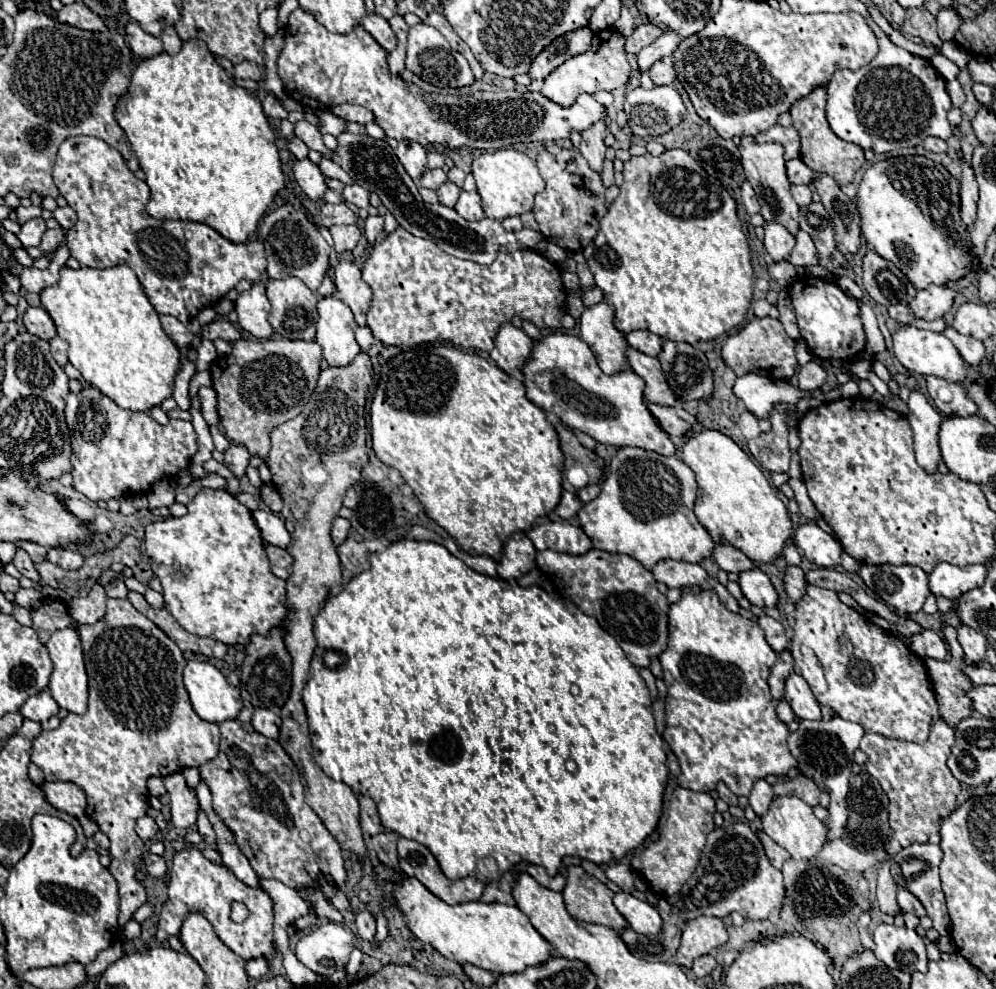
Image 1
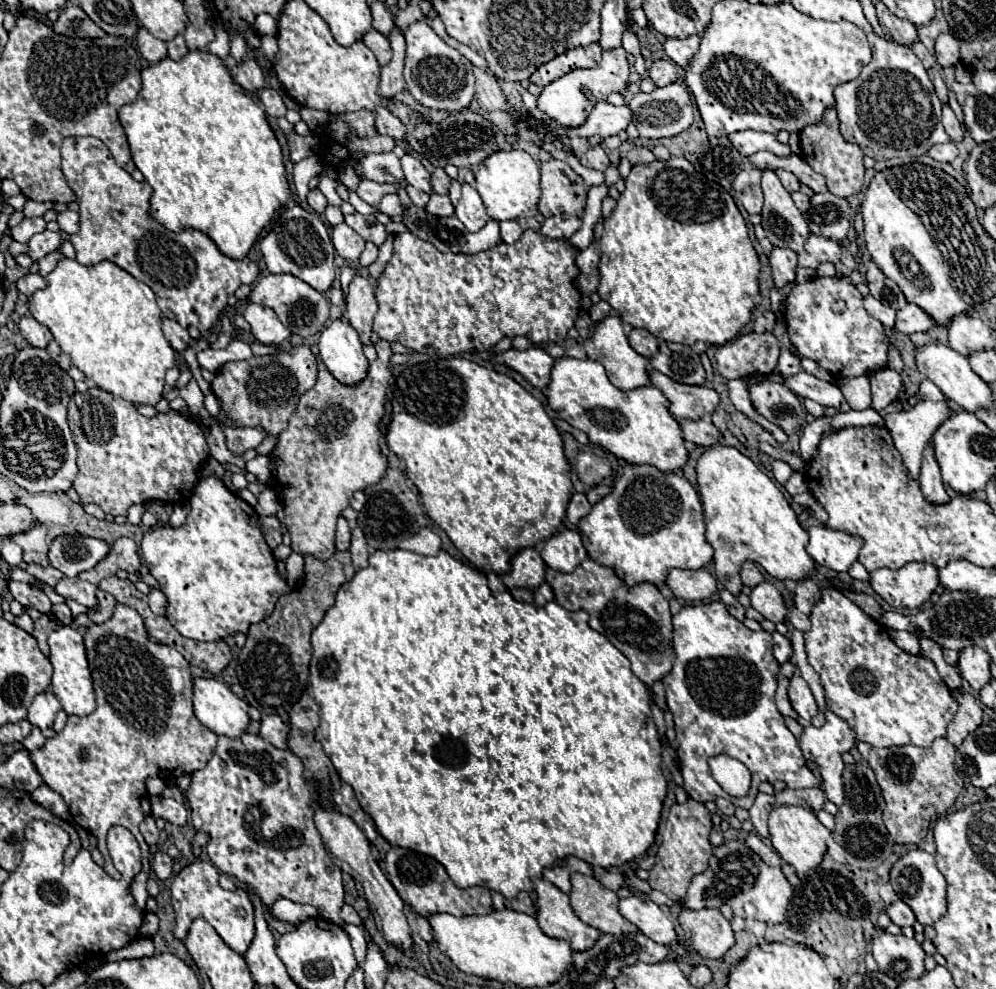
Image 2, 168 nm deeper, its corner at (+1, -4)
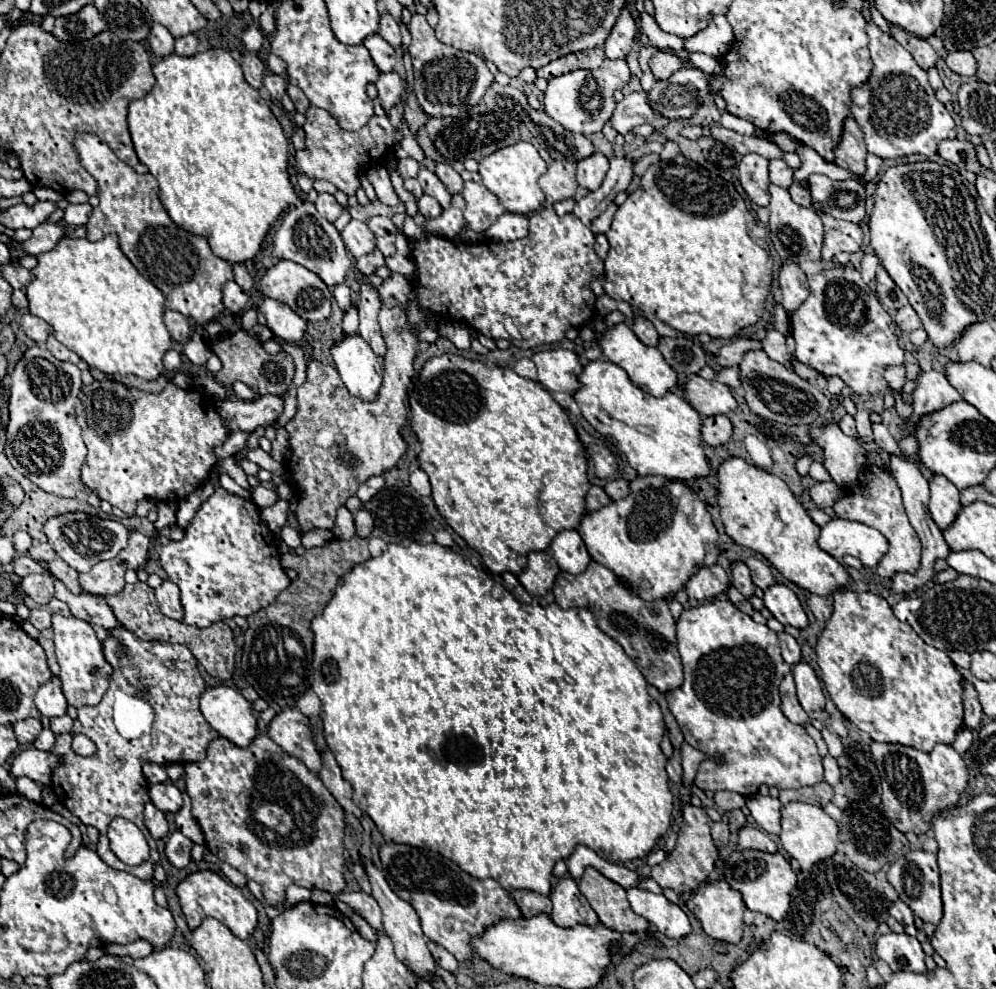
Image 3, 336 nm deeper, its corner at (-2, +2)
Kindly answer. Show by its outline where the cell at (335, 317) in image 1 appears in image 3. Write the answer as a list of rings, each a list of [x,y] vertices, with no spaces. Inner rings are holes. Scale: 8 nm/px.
[[[359,337],[341,339],[331,355],[335,367],[353,397],[363,401],[375,401],[379,397],[379,387],[383,383],[383,361],[371,351],[371,347]]]

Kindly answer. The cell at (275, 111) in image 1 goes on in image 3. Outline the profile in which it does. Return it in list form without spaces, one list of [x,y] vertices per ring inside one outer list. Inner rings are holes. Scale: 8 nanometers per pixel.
[[[269,73],[263,83],[265,83],[265,87],[269,89],[271,99],[275,99],[275,101],[279,101],[279,99],[285,95],[285,91],[287,91],[287,79],[285,79],[283,75]]]

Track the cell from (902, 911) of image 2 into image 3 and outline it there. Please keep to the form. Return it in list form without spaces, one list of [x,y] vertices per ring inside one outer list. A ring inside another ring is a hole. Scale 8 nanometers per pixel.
[[[903,901],[893,903],[891,909],[889,909],[889,913],[891,913],[891,917],[893,917],[897,923],[901,923],[901,925],[913,925],[913,911],[911,911]]]

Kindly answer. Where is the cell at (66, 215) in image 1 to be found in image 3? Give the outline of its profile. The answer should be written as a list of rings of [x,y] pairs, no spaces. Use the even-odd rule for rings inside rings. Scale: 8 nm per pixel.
[[[83,203],[83,205],[69,205],[65,209],[65,221],[69,225],[85,225],[89,215],[91,215],[91,205],[89,203]]]

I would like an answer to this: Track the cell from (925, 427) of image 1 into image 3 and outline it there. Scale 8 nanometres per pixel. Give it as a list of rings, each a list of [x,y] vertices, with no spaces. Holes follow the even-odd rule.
[[[935,475],[935,479],[931,481],[929,511],[931,511],[931,517],[941,531],[951,527],[957,513],[961,511],[957,487],[953,483],[949,483],[943,475]]]

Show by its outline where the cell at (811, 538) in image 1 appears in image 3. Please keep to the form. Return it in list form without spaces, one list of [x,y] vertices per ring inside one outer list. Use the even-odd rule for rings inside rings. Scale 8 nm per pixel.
[[[831,519],[821,529],[819,547],[833,555],[835,559],[853,555],[863,563],[863,567],[875,569],[881,557],[887,553],[889,541],[885,539],[883,533],[865,523]]]

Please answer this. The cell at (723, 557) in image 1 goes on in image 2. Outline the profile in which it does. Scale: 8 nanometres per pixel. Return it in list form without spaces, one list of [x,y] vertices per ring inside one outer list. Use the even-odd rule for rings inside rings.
[[[746,561],[746,563],[742,565],[742,569],[740,569],[740,577],[742,577],[742,583],[748,585],[748,587],[754,587],[754,585],[758,585],[760,581],[764,581],[760,569],[758,569],[756,563],[752,563],[752,561]]]

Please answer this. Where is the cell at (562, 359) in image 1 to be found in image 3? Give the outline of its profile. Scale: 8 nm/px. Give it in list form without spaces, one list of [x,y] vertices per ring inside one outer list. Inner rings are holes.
[[[591,361],[583,367],[579,375],[581,387],[575,393],[575,401],[581,407],[583,417],[607,439],[611,441],[621,453],[625,453],[629,465],[637,471],[637,475],[661,475],[671,481],[691,481],[709,475],[709,463],[703,453],[701,445],[701,417],[699,413],[677,393],[667,393],[665,397],[657,399],[637,385],[631,383],[629,375],[611,361]]]

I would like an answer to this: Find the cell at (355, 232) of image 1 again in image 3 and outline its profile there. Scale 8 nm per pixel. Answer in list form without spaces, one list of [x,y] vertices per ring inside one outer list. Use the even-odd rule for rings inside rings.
[[[351,219],[349,225],[343,229],[341,237],[343,237],[345,247],[351,251],[351,255],[355,259],[363,257],[363,255],[369,255],[369,253],[375,251],[375,235],[369,231],[369,227],[367,227],[365,221]]]

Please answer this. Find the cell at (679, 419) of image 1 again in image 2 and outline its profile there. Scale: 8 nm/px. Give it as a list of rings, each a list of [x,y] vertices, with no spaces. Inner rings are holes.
[[[680,419],[680,429],[682,429],[682,437],[684,441],[692,441],[696,445],[704,445],[710,447],[714,443],[718,443],[718,429],[712,425],[710,419],[696,419],[696,421],[688,421],[688,419]]]

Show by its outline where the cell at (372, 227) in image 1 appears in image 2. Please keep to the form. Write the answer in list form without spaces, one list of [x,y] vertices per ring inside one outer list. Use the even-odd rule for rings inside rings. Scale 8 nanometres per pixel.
[[[366,241],[366,249],[364,249],[364,253],[360,255],[360,265],[362,265],[362,267],[368,267],[370,263],[376,261],[376,257],[378,257],[378,247],[376,247],[372,241]]]

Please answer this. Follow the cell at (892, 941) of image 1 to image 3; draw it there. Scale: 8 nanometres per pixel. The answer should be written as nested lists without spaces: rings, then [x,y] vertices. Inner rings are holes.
[[[907,933],[879,935],[875,943],[879,959],[887,961],[893,971],[915,971],[925,973],[925,953],[921,943]]]

